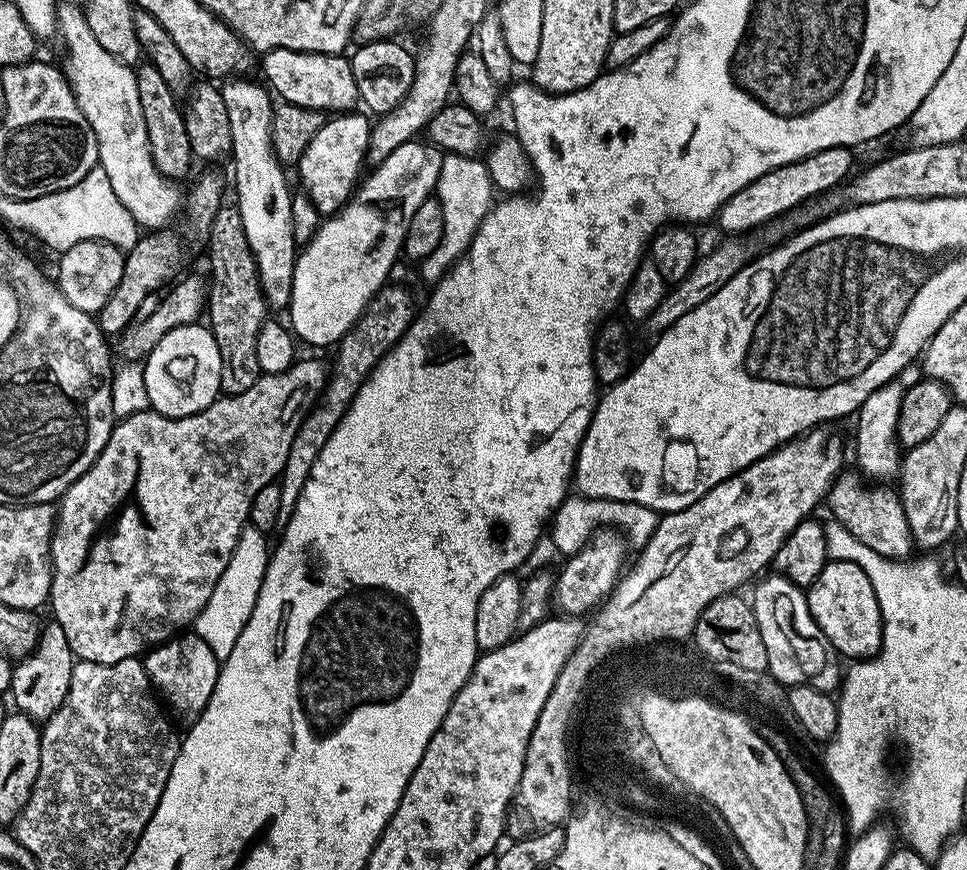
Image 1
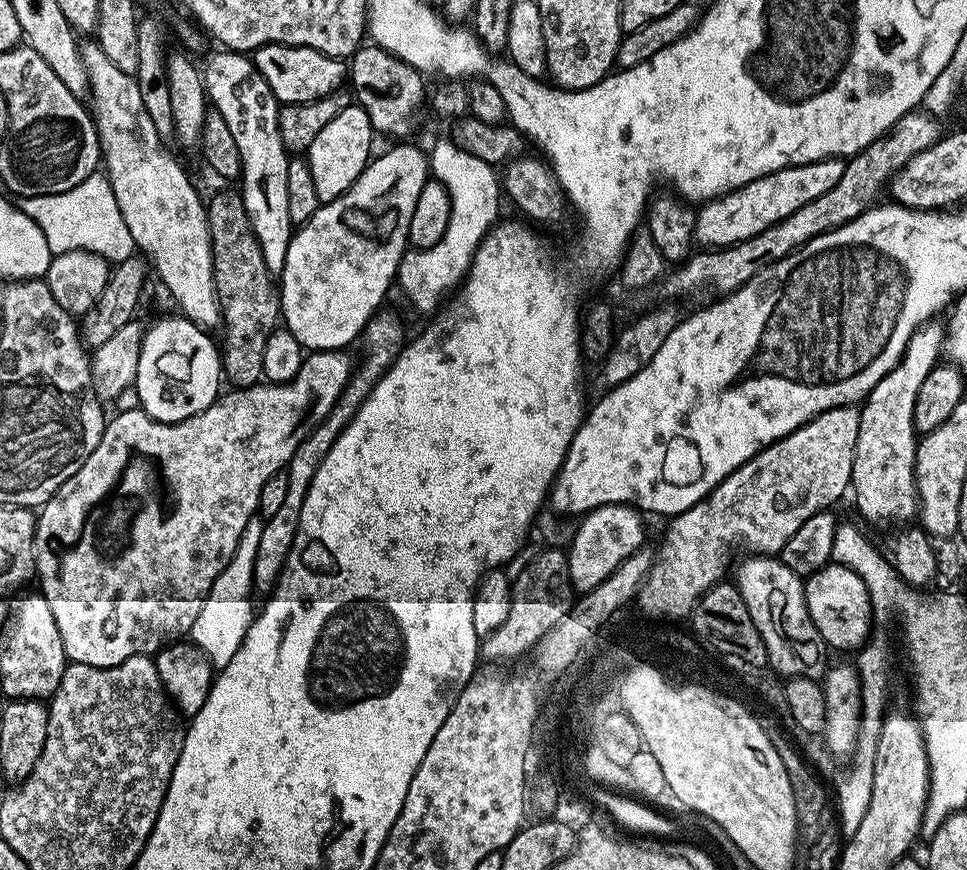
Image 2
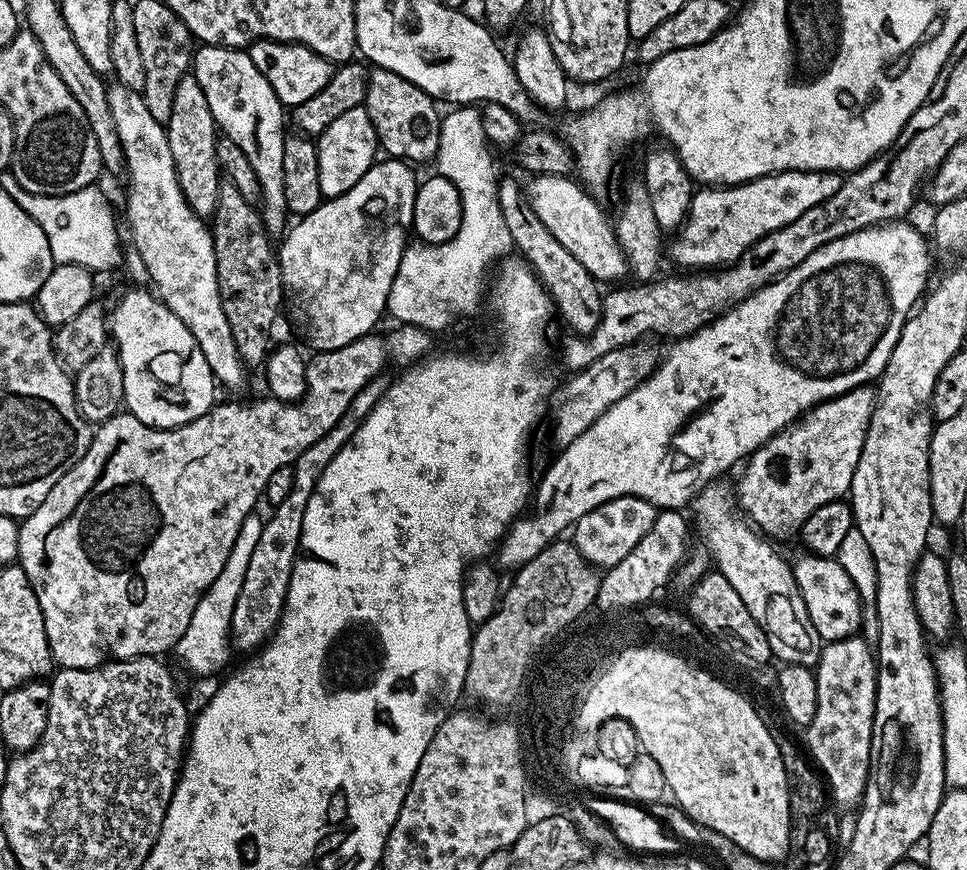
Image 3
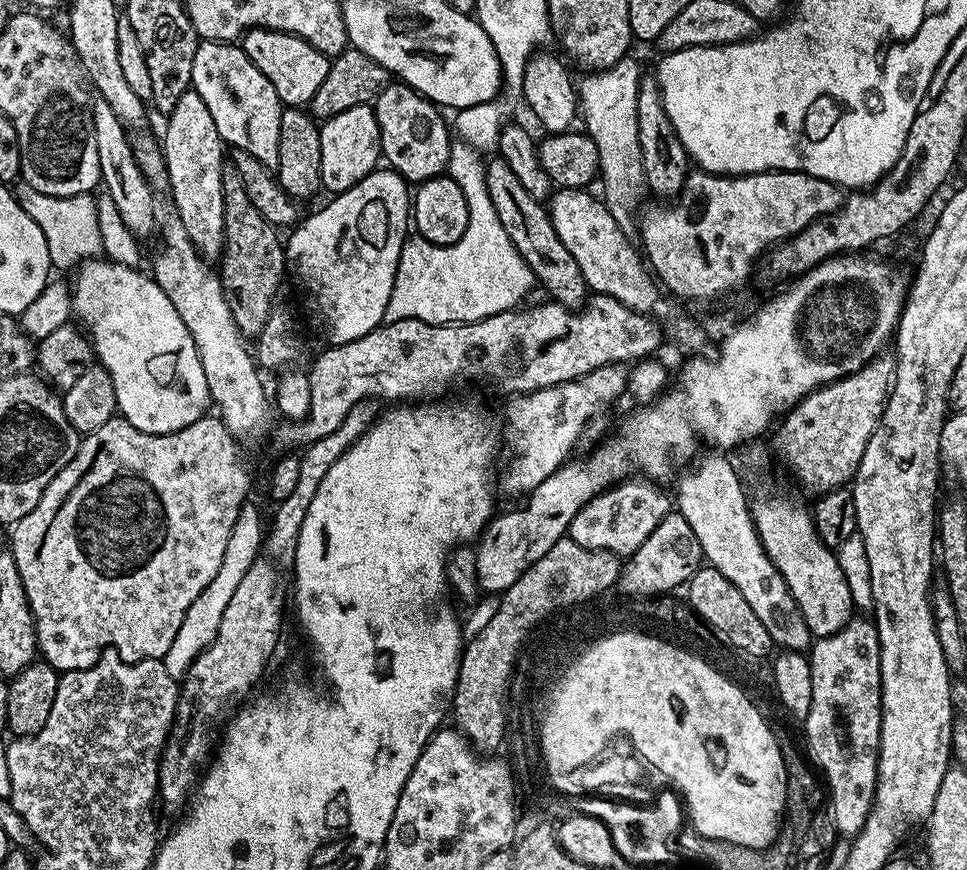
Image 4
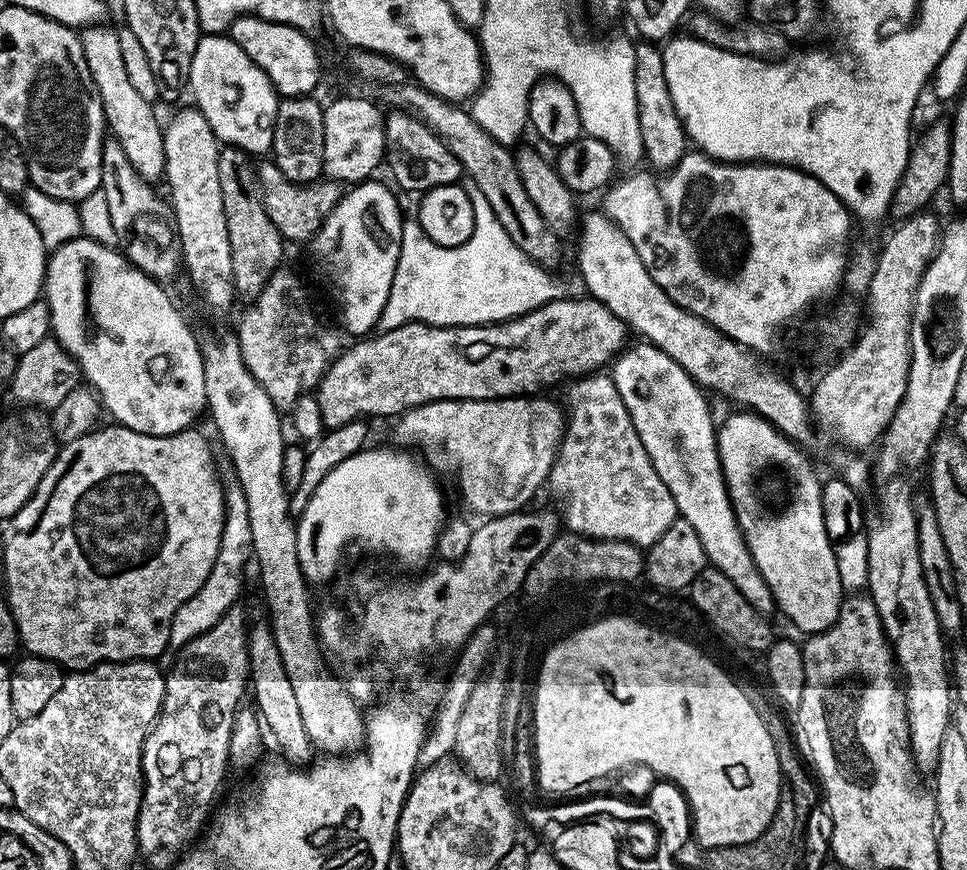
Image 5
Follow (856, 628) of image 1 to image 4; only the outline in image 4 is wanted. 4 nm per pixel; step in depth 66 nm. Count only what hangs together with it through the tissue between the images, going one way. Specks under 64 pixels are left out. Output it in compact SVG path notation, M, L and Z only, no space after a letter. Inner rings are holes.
M756 456L752 464L752 473L746 476L748 510L756 524L756 533L760 535L762 546L786 582L790 594L796 599L813 637L832 636L854 616L850 586L846 586L842 566L836 561L835 551L818 538L812 512L795 504L795 494L787 492L767 476L767 458Z

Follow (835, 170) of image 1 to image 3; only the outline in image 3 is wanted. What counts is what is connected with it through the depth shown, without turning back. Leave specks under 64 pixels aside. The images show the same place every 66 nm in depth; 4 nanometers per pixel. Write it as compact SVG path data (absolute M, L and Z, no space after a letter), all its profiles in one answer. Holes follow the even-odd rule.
M775 172L757 180L731 186L704 186L693 195L684 227L670 244L670 256L684 270L716 270L742 258L751 244L766 234L802 218L810 206L826 202L838 190L839 172Z

